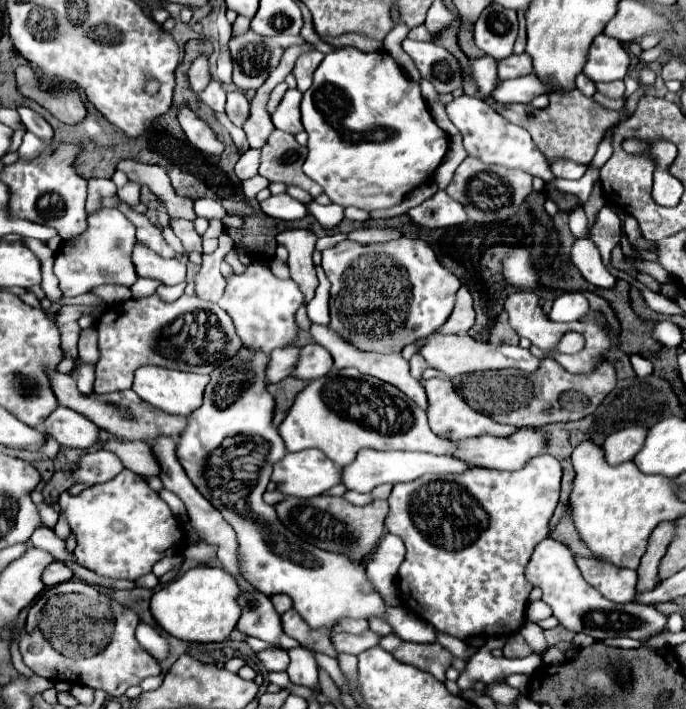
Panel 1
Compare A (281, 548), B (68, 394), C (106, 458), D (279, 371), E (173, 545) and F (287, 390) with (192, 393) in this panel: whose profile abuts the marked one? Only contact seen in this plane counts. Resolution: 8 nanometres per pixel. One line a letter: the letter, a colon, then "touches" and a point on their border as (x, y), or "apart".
A: touches (203, 396)
B: touches (155, 406)
C: apart
D: apart
E: apart
F: apart

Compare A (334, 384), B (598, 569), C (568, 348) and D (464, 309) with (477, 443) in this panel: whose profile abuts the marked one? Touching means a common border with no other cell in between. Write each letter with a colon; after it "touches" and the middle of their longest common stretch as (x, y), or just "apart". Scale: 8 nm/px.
A: touches (453, 450)
B: apart
C: apart
D: apart

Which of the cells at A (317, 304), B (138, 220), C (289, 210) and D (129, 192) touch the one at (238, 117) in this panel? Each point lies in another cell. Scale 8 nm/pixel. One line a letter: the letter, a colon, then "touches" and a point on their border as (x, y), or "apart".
A: apart
B: apart
C: apart
D: apart

